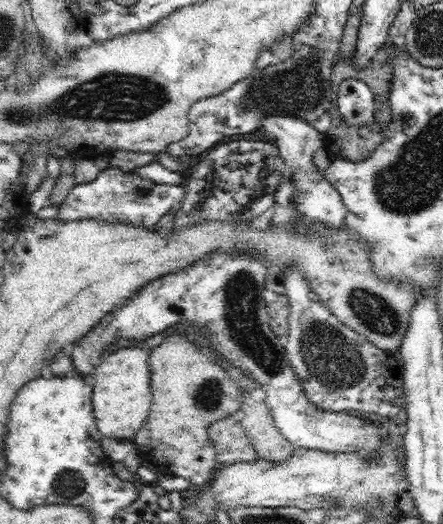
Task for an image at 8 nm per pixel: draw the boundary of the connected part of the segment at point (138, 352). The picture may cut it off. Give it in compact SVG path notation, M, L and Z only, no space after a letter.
M143 347L120 348L106 354L95 367L93 384L93 412L96 425L104 438L116 438L134 442L150 413L152 392L150 387L148 349Z

